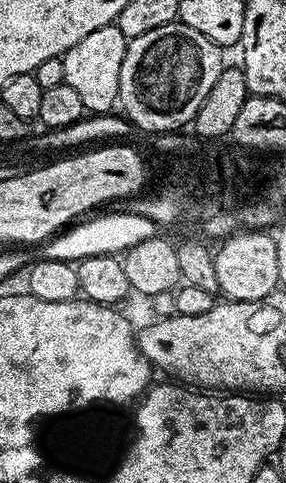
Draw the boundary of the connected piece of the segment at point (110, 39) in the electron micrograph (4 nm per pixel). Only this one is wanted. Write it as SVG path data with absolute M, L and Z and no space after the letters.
M115 25L94 29L94 33L86 33L78 45L71 47L63 55L64 81L75 89L82 101L85 112L93 116L107 116L117 106L120 97L120 78L122 77L122 57L126 57L129 39L122 29Z

